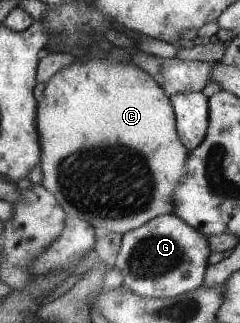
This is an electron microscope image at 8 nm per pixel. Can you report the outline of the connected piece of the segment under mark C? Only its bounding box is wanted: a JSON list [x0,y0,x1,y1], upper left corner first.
[35,53,189,234]

